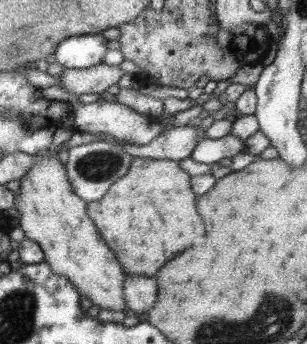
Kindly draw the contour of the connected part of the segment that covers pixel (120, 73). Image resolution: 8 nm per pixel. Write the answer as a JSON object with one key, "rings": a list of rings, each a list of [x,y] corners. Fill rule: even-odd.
{"rings":[[[106,63],[85,70],[66,69],[60,74],[58,87],[78,97],[86,94],[102,94],[108,87],[122,81],[124,74],[126,72],[120,66]]]}

